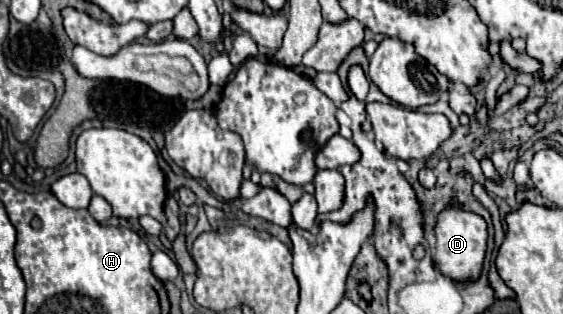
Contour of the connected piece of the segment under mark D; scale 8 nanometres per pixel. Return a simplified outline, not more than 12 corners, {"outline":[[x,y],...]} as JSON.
{"outline":[[448,208],[436,224],[434,266],[480,276],[486,222]]}

